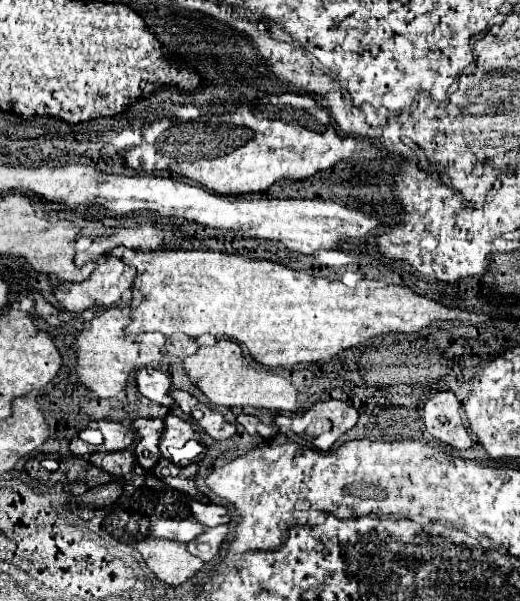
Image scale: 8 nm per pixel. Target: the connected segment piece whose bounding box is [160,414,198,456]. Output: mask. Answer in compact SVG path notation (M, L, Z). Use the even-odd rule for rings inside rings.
M168 414L168 416L164 418L164 422L166 422L166 424L164 424L162 442L160 442L160 450L162 450L164 456L166 456L166 452L168 452L170 446L182 448L188 440L198 438L198 434L192 430L192 426L190 426L186 420L182 420L182 418L174 416L174 414Z

